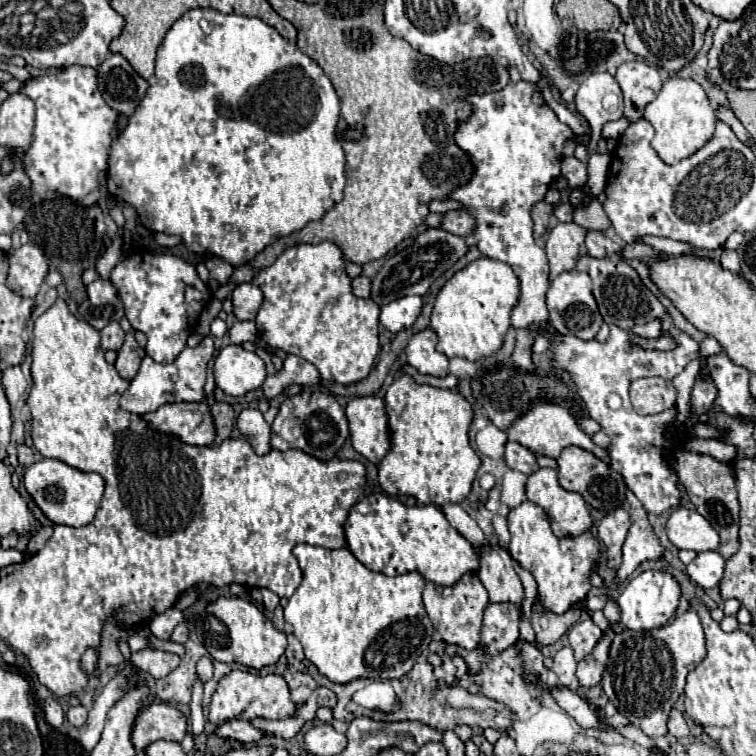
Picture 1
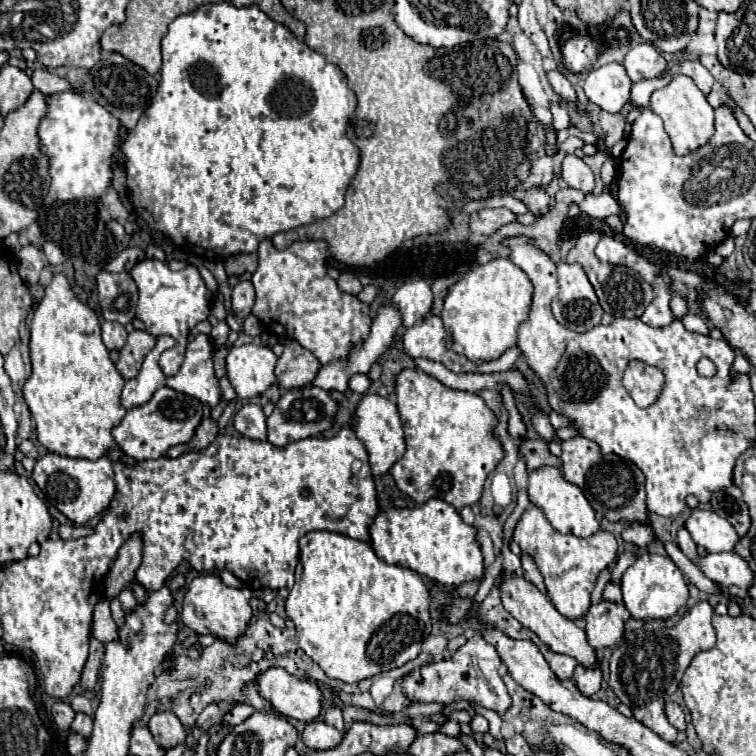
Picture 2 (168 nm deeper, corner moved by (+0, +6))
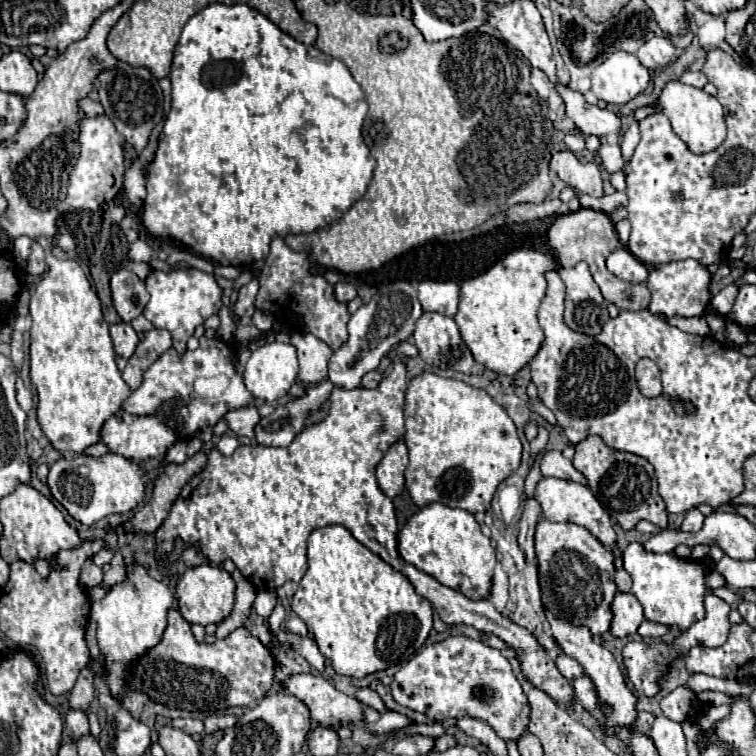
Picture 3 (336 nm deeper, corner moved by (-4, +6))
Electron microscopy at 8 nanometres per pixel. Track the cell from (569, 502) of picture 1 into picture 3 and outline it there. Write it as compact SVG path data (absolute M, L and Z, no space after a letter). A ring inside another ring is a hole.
M540 478L536 484L536 494L534 498L542 506L544 518L552 522L572 522L578 526L584 526L590 534L594 534L604 546L614 546L616 534L612 530L612 520L606 514L606 510L600 506L600 502L594 498L588 486L572 482L572 480L562 480L562 478Z

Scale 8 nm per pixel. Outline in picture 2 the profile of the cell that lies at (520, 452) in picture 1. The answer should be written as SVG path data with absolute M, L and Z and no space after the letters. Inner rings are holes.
M524 440L522 454L524 454L524 462L526 462L528 470L536 470L536 468L542 468L542 466L562 468L560 458L556 458L548 450L548 442L544 442L544 440Z

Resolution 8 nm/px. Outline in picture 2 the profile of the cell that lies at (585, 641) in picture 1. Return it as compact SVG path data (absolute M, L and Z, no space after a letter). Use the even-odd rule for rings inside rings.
M602 600L590 606L586 620L586 634L590 644L596 650L606 646L616 646L624 636L624 622L630 618L630 612L624 604Z

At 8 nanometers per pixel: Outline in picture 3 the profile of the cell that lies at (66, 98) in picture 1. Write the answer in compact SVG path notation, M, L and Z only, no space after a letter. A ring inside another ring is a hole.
M82 116L78 120L80 134L78 134L78 146L80 156L76 158L76 164L70 172L68 180L68 194L66 204L76 210L98 210L102 204L114 200L122 192L122 180L126 172L124 164L124 150L122 150L122 134L114 128L114 124L104 116Z

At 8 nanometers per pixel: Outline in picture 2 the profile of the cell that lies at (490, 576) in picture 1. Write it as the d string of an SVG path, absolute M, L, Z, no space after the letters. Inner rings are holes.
M508 574L500 586L500 594L502 594L502 604L506 606L506 610L518 618L526 628L530 628L532 632L538 634L538 638L550 646L550 650L558 652L558 654L568 654L572 658L578 660L578 664L592 668L598 664L596 658L596 650L590 646L584 628L580 628L576 622L564 618L554 604L548 600L548 596L544 592L540 592L534 584L530 584L528 580L522 580L522 576L516 574Z

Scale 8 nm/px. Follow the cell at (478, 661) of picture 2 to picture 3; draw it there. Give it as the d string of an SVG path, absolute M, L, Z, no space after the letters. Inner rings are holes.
M440 642L422 648L390 684L398 704L442 722L444 718L472 716L488 722L504 740L518 740L526 732L530 704L516 680L510 662L500 650L484 642Z

